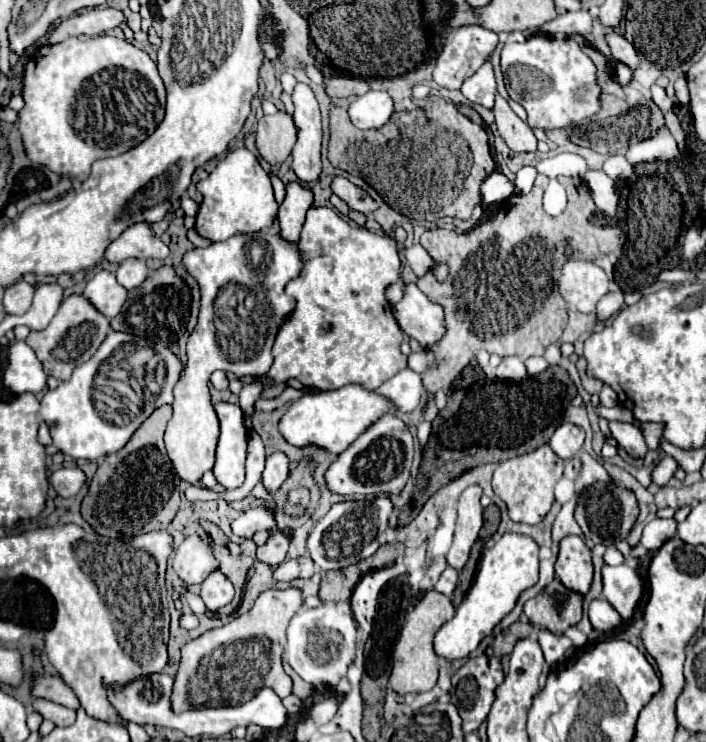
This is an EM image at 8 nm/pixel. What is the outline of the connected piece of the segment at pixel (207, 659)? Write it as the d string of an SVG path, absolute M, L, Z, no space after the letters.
M268 589L262 591L254 603L254 607L230 621L228 625L220 629L206 631L198 639L186 643L180 649L180 665L178 673L174 679L172 687L172 697L170 697L170 707L174 713L184 713L188 709L196 707L226 707L226 705L240 705L250 701L262 687L272 687L278 693L278 687L284 687L284 681L292 681L284 669L282 669L282 643L286 639L284 629L280 631L278 627L288 627L290 619L294 613L302 607L302 593L300 589Z

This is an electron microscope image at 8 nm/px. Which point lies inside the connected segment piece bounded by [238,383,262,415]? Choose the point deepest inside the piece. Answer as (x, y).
(249, 394)

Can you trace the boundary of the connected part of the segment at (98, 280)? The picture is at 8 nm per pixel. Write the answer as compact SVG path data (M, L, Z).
M100 271L96 273L84 287L84 297L108 319L116 317L126 301L124 287L116 281L116 275L110 271Z

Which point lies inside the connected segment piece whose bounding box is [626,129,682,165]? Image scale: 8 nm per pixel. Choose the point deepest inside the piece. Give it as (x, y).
(651, 149)

